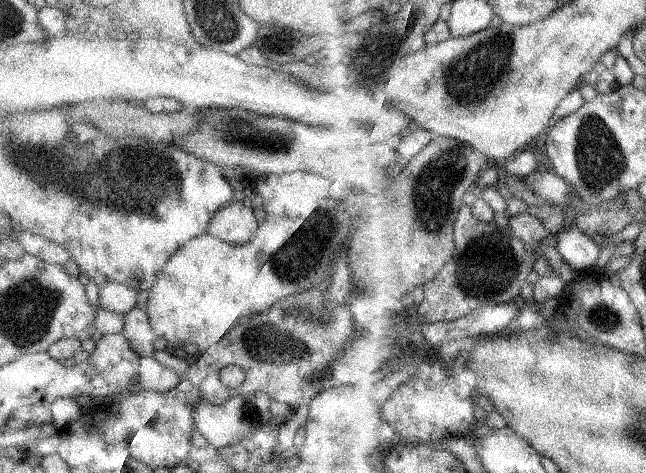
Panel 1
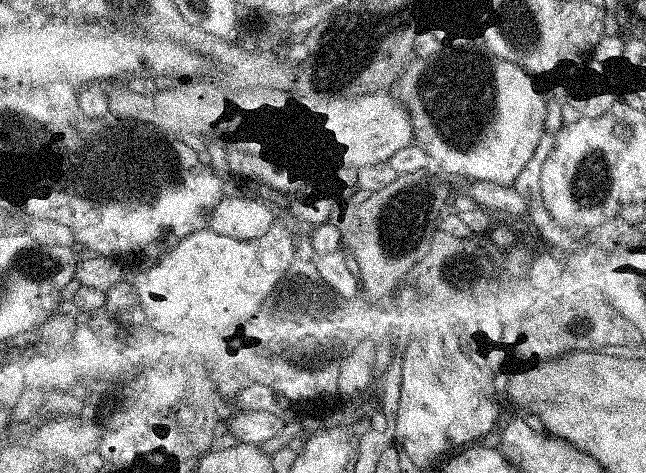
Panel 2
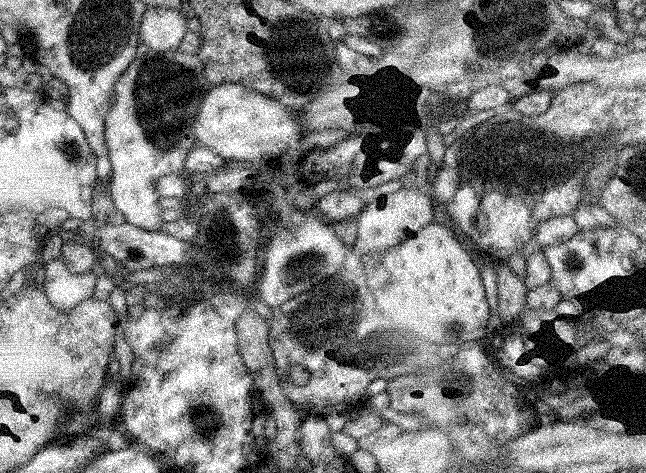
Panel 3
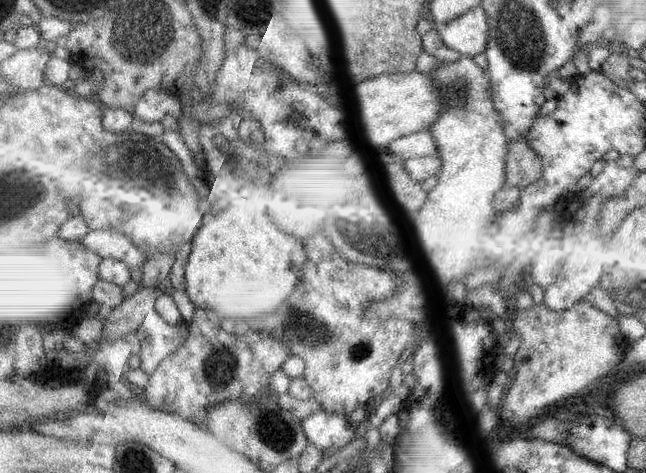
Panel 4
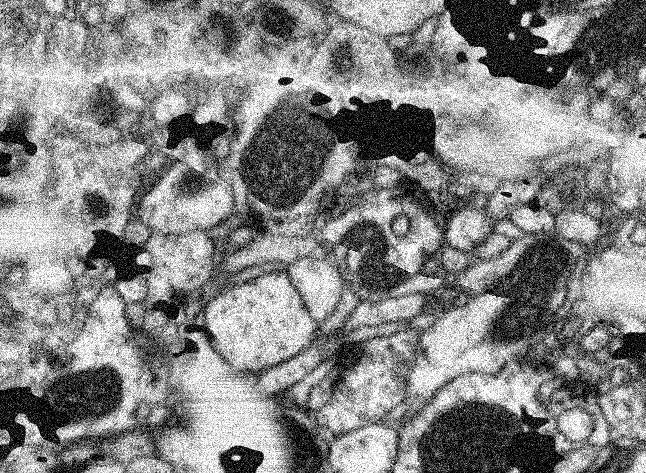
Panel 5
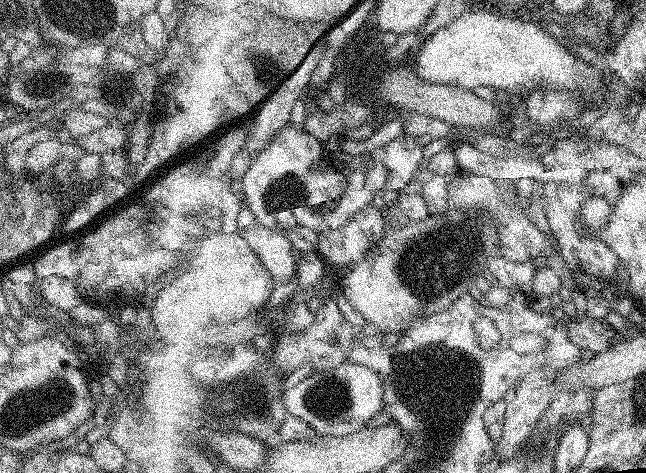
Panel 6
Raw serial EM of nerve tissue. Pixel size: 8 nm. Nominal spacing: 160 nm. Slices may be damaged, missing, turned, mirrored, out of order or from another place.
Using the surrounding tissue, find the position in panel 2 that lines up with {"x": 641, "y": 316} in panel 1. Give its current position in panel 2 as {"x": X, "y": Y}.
{"x": 632, "y": 320}

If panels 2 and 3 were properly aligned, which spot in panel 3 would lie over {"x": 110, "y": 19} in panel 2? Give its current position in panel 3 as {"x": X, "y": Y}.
{"x": 533, "y": 37}

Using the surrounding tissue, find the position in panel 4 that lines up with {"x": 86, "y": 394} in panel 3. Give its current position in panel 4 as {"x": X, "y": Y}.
{"x": 532, "y": 381}

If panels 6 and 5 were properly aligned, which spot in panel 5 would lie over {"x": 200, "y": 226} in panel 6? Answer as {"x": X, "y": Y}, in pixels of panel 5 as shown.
{"x": 301, "y": 265}

